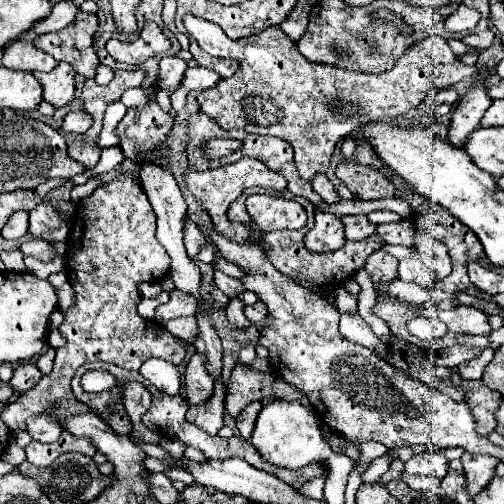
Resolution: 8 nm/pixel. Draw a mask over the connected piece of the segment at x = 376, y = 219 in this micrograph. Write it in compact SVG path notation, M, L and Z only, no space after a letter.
M375 210L375 212L369 212L367 218L369 218L373 224L381 224L381 222L399 222L399 214L389 212L389 210Z

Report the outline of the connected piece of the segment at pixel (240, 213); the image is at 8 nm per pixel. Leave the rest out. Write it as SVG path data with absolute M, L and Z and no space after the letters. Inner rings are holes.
M245 190L245 192L231 204L231 208L229 208L229 212L227 212L229 221L251 226L251 222L249 222L249 212L247 212L247 208L245 208L245 200L247 200L247 198L249 198L249 190Z

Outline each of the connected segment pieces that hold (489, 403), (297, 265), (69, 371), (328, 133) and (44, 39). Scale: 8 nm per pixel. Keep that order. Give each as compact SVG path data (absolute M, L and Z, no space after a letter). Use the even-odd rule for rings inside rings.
M457 372L451 374L451 380L455 386L469 388L469 408L473 416L477 418L477 432L483 436L489 436L489 432L497 426L495 412L503 400L503 396L495 390L489 390L481 384L481 380L463 380Z
M283 230L283 232L265 232L261 236L261 242L263 242L263 248L267 250L267 260L279 270L283 272L285 276L293 278L299 286L319 286L319 288L337 288L339 284L343 284L347 278L351 278L351 274L355 274L359 268L363 268L365 260L369 254L373 254L381 244L383 240L373 234L361 242L347 242L343 246L343 250L335 250L335 252L325 252L325 254L313 254L309 250L305 250L305 244L303 244L303 236L305 234L297 234L297 232L289 232L289 230Z
M119 176L81 200L77 204L67 256L67 274L77 302L65 312L65 322L59 326L67 344L57 348L53 372L43 376L33 390L19 394L15 402L5 406L1 416L7 426L13 432L25 430L25 418L43 412L57 414L63 418L61 422L75 414L93 412L87 404L79 402L71 390L71 378L85 362L100 360L125 370L139 370L147 358L155 356L181 364L185 358L185 342L167 332L157 320L145 320L137 313L137 304L141 300L137 284L159 282L167 272L169 256L157 242L155 212L145 192L131 176Z
M192 14L185 15L183 23L204 52L212 56L233 56L239 62L239 70L231 78L221 80L215 88L203 90L197 96L201 110L223 130L243 128L257 135L281 136L297 150L299 174L311 176L311 180L327 172L335 144L347 134L359 130L363 124L387 122L405 114L421 104L433 82L439 90L445 90L475 72L475 66L465 66L451 52L443 36L429 36L413 44L389 72L359 74L305 60L295 42L279 26L269 26L249 38L231 40L219 25ZM341 104L357 104L357 114L341 118Z
M79 10L75 22L71 22L67 28L45 36L35 36L33 44L39 50L51 54L57 62L67 62L77 74L85 78L95 78L95 70L99 64L97 52L93 50L95 30L97 16Z

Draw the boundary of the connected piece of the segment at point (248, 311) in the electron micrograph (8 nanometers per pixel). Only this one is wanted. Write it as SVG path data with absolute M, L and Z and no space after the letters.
M259 300L257 304L245 306L245 316L247 316L247 320L249 320L249 322L257 324L257 322L261 322L261 320L267 316L267 308L265 308L265 304Z

